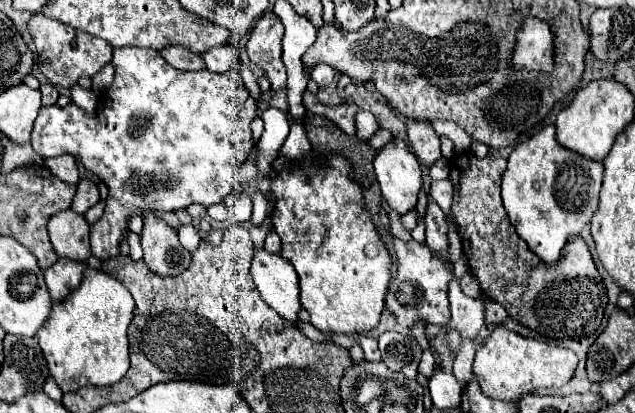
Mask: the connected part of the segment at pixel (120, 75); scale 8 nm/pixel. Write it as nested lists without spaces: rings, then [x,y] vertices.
[[[149,48],[127,49],[115,49],[113,51],[113,59],[111,59],[113,67],[115,67],[115,81],[113,85],[109,87],[109,91],[103,95],[103,101],[101,101],[101,107],[97,109],[97,117],[91,117],[91,115],[85,115],[85,111],[81,111],[75,103],[69,103],[67,107],[57,107],[57,105],[51,105],[51,107],[43,107],[39,111],[39,117],[35,121],[35,127],[33,127],[33,133],[31,133],[31,147],[33,151],[41,157],[41,159],[49,159],[49,157],[57,157],[57,155],[63,155],[63,153],[71,153],[75,155],[77,161],[81,161],[91,173],[95,173],[107,187],[109,187],[109,197],[105,201],[105,213],[103,217],[91,225],[91,253],[93,257],[105,261],[105,259],[113,259],[119,255],[119,245],[121,241],[127,239],[129,235],[129,219],[133,215],[141,215],[149,209],[187,209],[191,203],[201,203],[205,207],[213,205],[213,203],[223,203],[225,197],[233,191],[235,183],[237,183],[237,171],[239,167],[247,161],[249,157],[249,151],[253,149],[253,139],[251,139],[251,121],[257,117],[257,101],[253,101],[253,97],[249,95],[249,91],[245,89],[245,83],[241,79],[241,75],[237,75],[235,71],[227,71],[227,73],[211,73],[211,71],[182,71],[169,65],[159,51]]]

